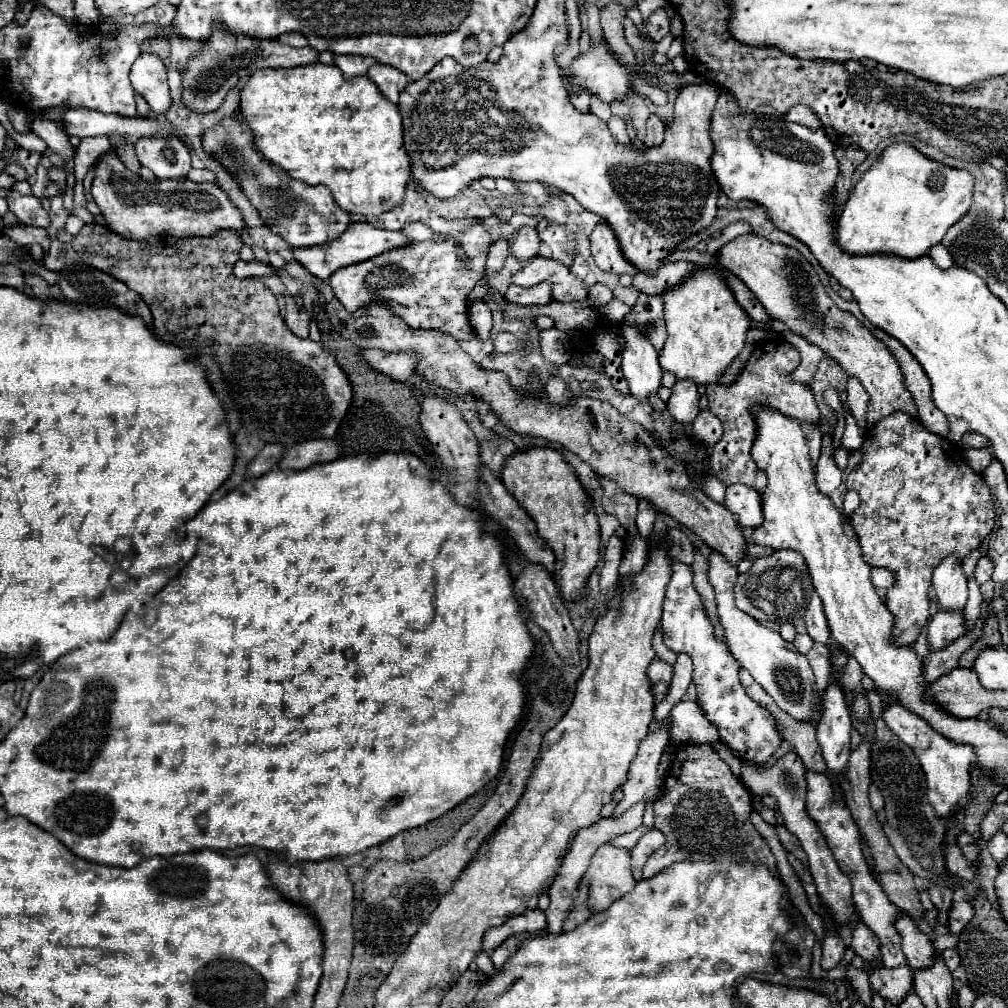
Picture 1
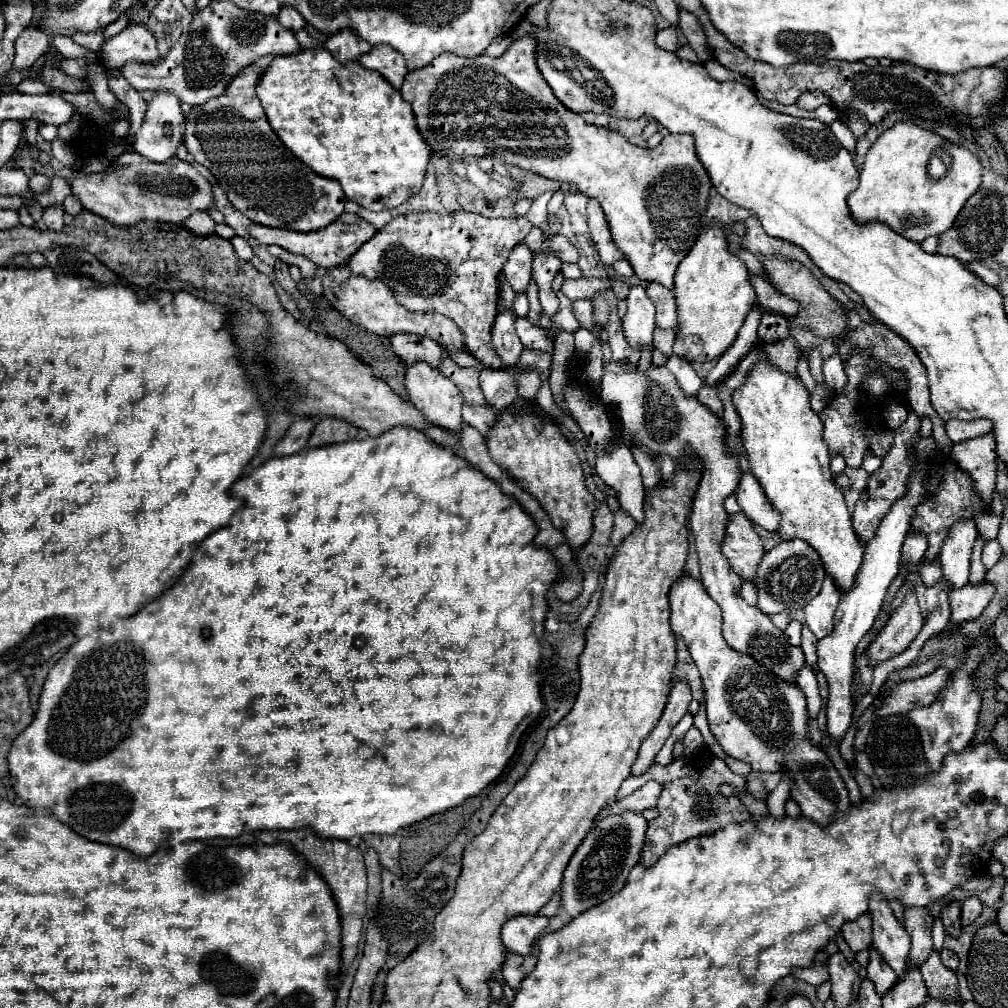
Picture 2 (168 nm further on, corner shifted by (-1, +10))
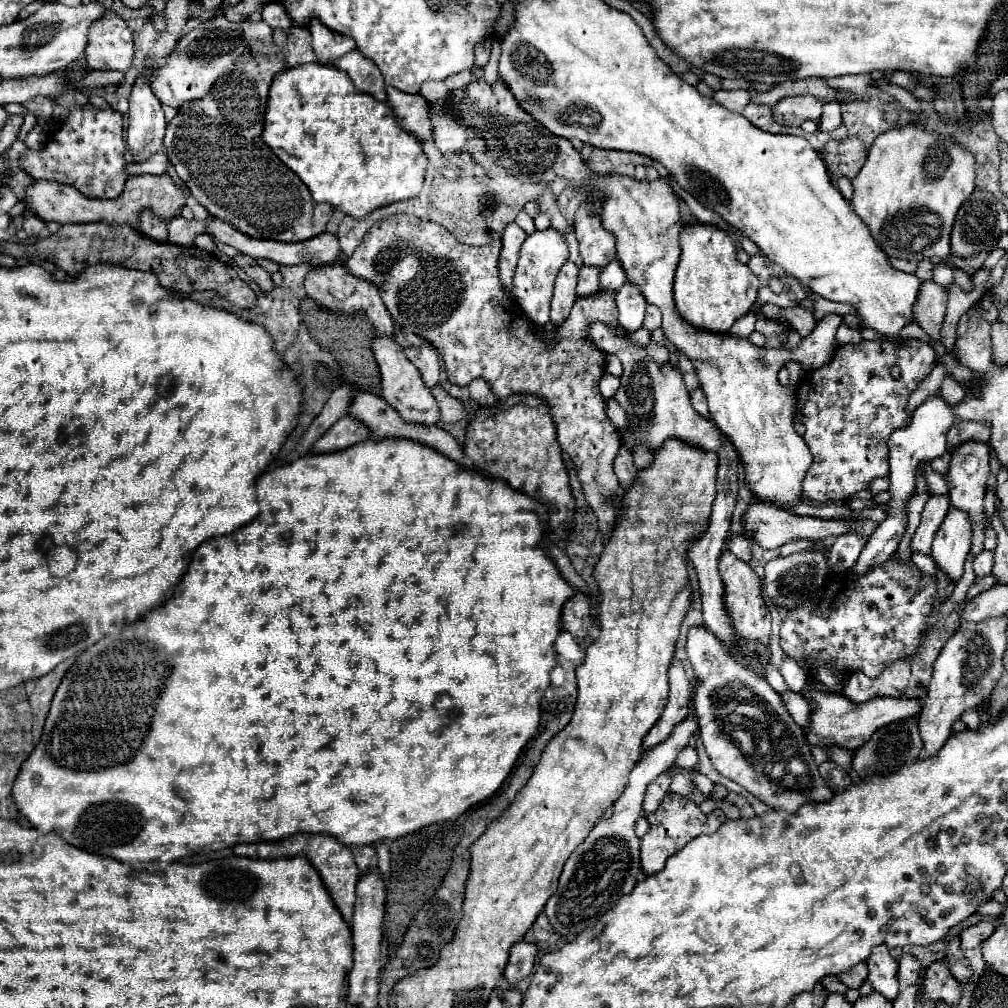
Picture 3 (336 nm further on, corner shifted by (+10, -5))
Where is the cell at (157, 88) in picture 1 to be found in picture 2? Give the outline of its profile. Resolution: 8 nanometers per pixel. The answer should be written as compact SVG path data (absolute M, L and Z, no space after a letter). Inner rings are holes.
M129 22L117 36L103 44L103 64L107 70L121 68L127 62L157 62L161 54L157 52L155 36L141 24Z

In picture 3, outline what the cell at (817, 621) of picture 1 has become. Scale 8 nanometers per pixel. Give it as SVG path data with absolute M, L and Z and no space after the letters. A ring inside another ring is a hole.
M848 533L848 535L840 535L834 539L832 547L830 547L830 559L828 559L828 573L834 573L834 571L848 571L862 547L866 543L866 537L860 537L856 533Z

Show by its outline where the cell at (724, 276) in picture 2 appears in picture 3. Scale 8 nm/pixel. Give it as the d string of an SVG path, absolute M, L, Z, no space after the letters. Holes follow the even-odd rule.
M694 225L680 233L680 263L674 279L674 303L676 311L686 323L700 331L728 333L734 321L744 317L758 295L758 277L748 265L736 259L734 241L716 225Z

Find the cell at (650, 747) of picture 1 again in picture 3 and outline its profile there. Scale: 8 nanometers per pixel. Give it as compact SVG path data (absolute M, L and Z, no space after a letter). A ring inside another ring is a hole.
M678 659L672 661L670 667L670 693L668 693L668 703L662 711L662 717L658 719L658 723L648 731L648 735L644 737L642 743L642 753L648 753L650 749L654 749L658 743L666 741L668 735L672 733L672 729L686 719L686 715L690 713L688 701L690 701L690 685L686 679L686 673L682 669L682 663Z

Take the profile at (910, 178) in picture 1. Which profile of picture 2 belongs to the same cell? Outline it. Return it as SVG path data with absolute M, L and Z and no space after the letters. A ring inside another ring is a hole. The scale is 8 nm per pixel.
M897 122L895 126L885 130L869 148L861 168L861 184L849 196L849 208L857 222L879 220L889 224L897 234L903 234L907 240L923 242L927 236L939 236L947 228L951 228L955 216L965 206L969 196L981 186L981 172L983 166L979 158L967 148L949 142L947 138L913 122Z

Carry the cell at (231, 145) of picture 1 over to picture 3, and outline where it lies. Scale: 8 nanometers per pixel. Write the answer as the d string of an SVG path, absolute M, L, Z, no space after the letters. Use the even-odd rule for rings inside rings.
M246 51L244 59L234 67L234 71L224 75L224 79L218 79L218 83L212 85L212 91L200 99L200 103L190 103L184 107L184 111L178 111L178 115L166 127L164 147L178 177L186 183L196 201L208 209L210 215L230 223L254 239L298 243L324 233L334 207L328 203L316 203L300 177L296 177L262 141L268 87L274 75L282 69L286 69L282 59L254 57Z

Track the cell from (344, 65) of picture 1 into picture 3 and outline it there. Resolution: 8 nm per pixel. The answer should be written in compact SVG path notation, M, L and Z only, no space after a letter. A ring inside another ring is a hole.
M310 23L310 33L312 33L312 45L316 51L316 57L324 65L334 63L336 59L340 59L342 55L350 53L356 47L352 37L328 31L320 23Z

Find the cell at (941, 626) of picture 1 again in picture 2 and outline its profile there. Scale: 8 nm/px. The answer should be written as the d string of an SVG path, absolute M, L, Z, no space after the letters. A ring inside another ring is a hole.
M983 580L983 584L967 584L959 590L951 590L951 624L963 624L969 620L975 620L981 616L981 612L987 608L991 598L995 596L995 590Z

